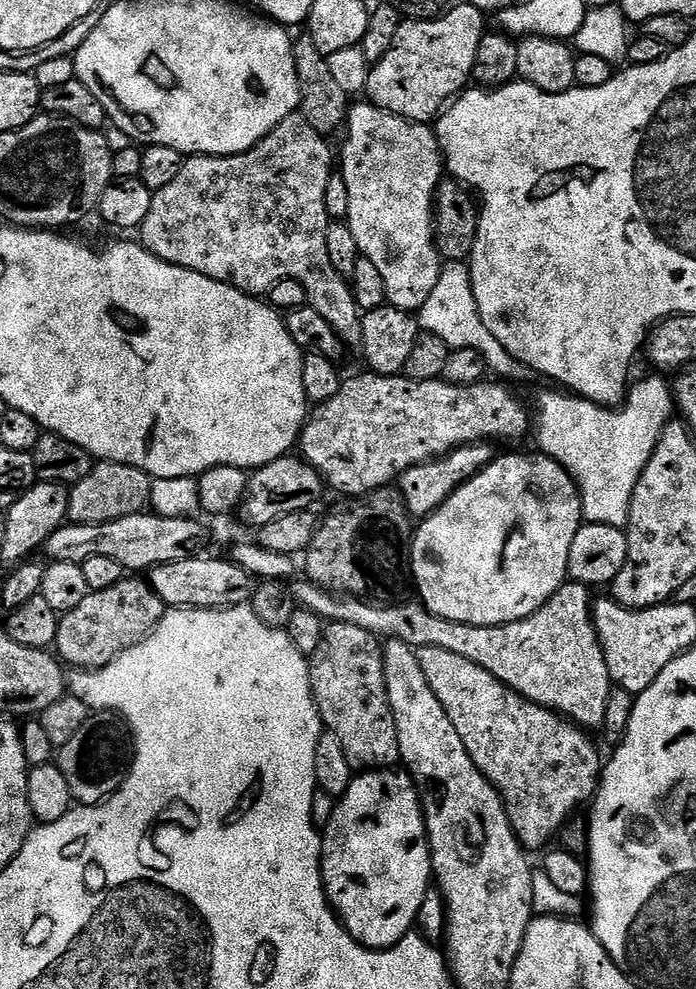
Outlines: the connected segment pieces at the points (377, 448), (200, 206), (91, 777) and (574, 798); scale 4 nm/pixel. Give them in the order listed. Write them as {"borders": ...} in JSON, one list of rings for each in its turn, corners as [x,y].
{"borders":[[[[365,371],[365,376],[352,376],[341,383],[338,394],[330,402],[315,405],[304,422],[298,441],[299,455],[306,463],[320,472],[325,485],[336,492],[345,492],[348,498],[367,496],[369,492],[389,487],[399,481],[400,475],[419,464],[427,464],[433,458],[447,456],[455,448],[477,442],[516,440],[529,435],[530,412],[512,397],[503,383],[481,382],[470,386],[449,384],[447,380],[410,380],[403,374],[379,376]]],[[[299,114],[287,116],[266,138],[262,138],[249,152],[239,152],[233,156],[188,156],[178,170],[178,174],[162,190],[153,192],[150,202],[150,214],[146,214],[146,222],[142,222],[138,229],[139,243],[143,244],[149,252],[159,260],[170,262],[179,268],[202,274],[211,280],[229,284],[240,292],[249,294],[264,294],[274,287],[279,280],[293,280],[301,284],[308,295],[308,304],[330,322],[330,326],[338,333],[345,345],[354,346],[361,343],[361,316],[362,313],[356,306],[356,299],[352,293],[349,281],[334,270],[330,262],[330,254],[326,254],[326,230],[329,226],[328,211],[326,210],[326,182],[334,174],[334,152],[328,149],[328,144],[323,135],[306,122],[306,118]]],[[[100,710],[97,714],[89,715],[86,726],[66,742],[58,750],[58,763],[62,774],[66,774],[66,783],[70,786],[70,794],[73,801],[80,806],[91,806],[102,804],[105,800],[110,799],[114,793],[120,789],[122,782],[127,778],[128,771],[132,769],[132,758],[134,755],[134,741],[132,730],[128,726],[128,721],[120,715],[119,712],[111,710]]],[[[421,648],[418,655],[422,662],[422,674],[426,674],[430,690],[434,690],[438,702],[442,702],[442,710],[450,714],[450,722],[454,722],[454,730],[458,730],[458,738],[462,738],[466,754],[470,754],[474,766],[478,766],[480,773],[496,787],[496,793],[504,801],[521,846],[532,854],[547,849],[553,843],[551,840],[555,836],[557,839],[564,825],[573,819],[575,812],[572,811],[584,803],[585,807],[595,797],[596,789],[600,786],[602,756],[600,760],[595,742],[588,737],[591,735],[568,717],[530,702],[494,678],[494,674],[482,670],[482,666],[450,650]]]]}

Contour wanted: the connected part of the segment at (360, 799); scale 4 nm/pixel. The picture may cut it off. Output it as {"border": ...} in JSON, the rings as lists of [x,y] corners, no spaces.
{"border":[[[364,770],[353,775],[348,792],[336,800],[330,822],[323,825],[320,855],[324,893],[355,943],[373,950],[393,948],[413,931],[418,910],[422,910],[422,898],[433,887],[434,877],[424,809],[420,807],[416,783],[407,771]]]}

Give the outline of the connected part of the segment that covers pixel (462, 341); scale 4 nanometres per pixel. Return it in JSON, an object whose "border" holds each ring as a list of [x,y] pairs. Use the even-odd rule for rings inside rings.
{"border":[[[461,261],[447,263],[440,272],[439,280],[433,293],[423,304],[418,313],[421,329],[441,338],[449,349],[474,349],[483,354],[483,360],[489,373],[499,379],[510,378],[524,384],[534,384],[541,381],[540,372],[526,366],[520,360],[513,358],[501,343],[487,330],[478,314],[477,300],[474,298],[471,269]]]}

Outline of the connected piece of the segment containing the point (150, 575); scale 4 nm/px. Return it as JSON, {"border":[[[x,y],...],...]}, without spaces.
{"border":[[[197,554],[182,562],[170,562],[147,573],[146,579],[169,609],[173,608],[238,608],[252,599],[254,578],[231,559],[203,560]]]}

